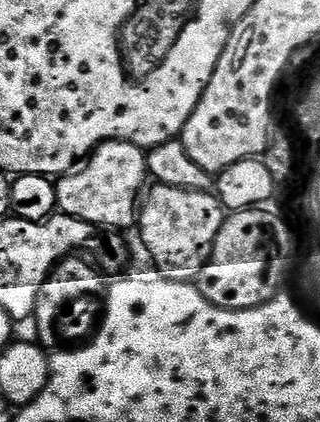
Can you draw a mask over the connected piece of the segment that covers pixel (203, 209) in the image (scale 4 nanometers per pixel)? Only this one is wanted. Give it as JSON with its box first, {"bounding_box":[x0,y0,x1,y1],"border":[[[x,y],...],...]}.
{"bounding_box":[137,184,224,283],"border":[[[155,184],[142,199],[137,231],[162,277],[171,282],[194,283],[209,260],[213,240],[217,240],[217,232],[221,232],[224,217],[224,208],[214,193]]]}

